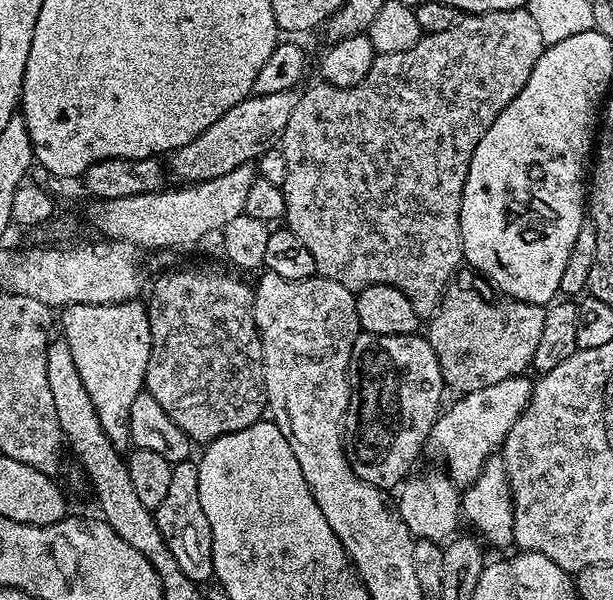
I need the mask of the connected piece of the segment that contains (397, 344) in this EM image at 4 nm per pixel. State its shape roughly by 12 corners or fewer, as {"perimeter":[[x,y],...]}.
{"perimeter":[[360,332],[344,450],[385,491],[446,394],[427,336]]}

